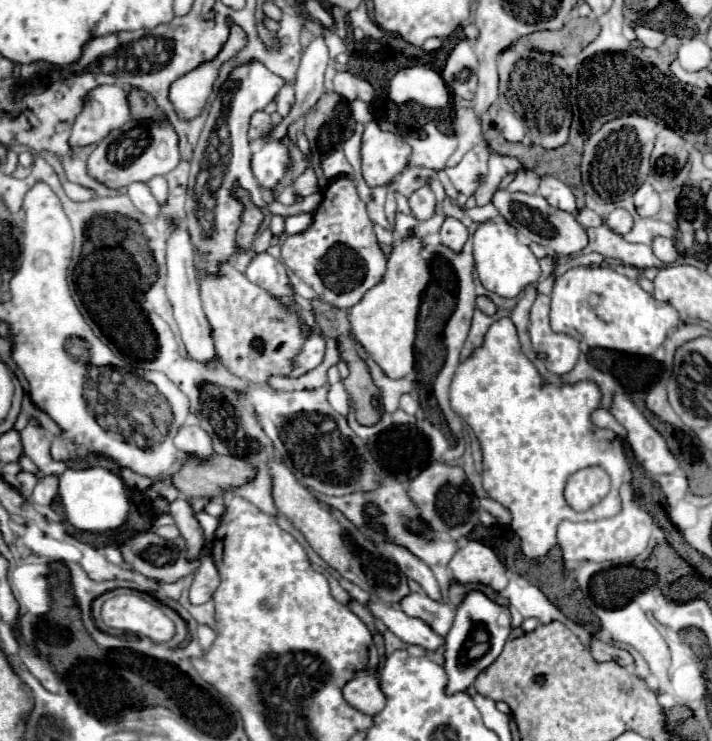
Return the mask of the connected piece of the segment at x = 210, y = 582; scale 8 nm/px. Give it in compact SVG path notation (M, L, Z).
M204 557L198 567L198 573L194 577L194 583L190 587L190 603L202 605L202 603L210 601L212 593L216 591L218 585L220 585L220 577L216 571L216 565L210 557Z

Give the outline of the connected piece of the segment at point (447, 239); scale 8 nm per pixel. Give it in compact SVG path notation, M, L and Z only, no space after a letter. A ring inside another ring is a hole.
M446 217L444 223L442 223L442 229L440 229L440 239L442 239L442 243L448 245L450 249L460 251L462 245L466 243L466 239L468 239L468 229L466 229L466 225L460 223L458 219Z

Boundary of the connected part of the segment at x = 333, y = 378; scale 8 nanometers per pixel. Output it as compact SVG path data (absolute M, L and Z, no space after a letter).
M332 365L328 369L328 403L346 417L348 413L348 393L344 389L344 383L340 379L340 373L338 373L338 367Z

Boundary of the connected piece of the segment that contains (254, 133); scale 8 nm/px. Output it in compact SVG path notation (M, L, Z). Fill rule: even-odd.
M258 111L252 115L250 121L250 139L268 139L268 129L272 129L270 115L264 111Z

